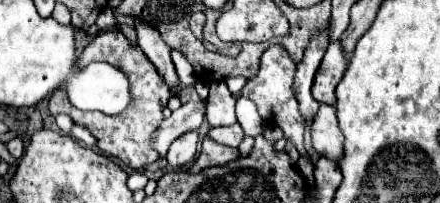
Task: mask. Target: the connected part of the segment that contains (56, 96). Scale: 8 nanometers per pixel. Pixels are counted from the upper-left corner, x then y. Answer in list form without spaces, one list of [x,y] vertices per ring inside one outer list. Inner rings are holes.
[[[101,31],[85,47],[85,51],[79,55],[79,63],[87,65],[93,61],[107,61],[109,65],[121,67],[129,75],[129,83],[133,87],[133,103],[127,107],[127,111],[123,111],[117,117],[109,117],[109,115],[103,115],[99,111],[79,111],[71,103],[67,103],[65,91],[55,91],[51,95],[51,101],[49,101],[51,115],[59,115],[59,113],[69,115],[77,125],[83,125],[91,131],[91,135],[99,143],[99,149],[105,155],[113,155],[133,169],[139,169],[139,167],[153,163],[159,155],[151,149],[149,139],[151,139],[151,133],[161,125],[163,109],[167,107],[167,101],[171,97],[167,83],[157,73],[153,63],[143,55],[143,51],[139,47],[131,47],[131,43],[125,39],[125,35],[121,31]]]

